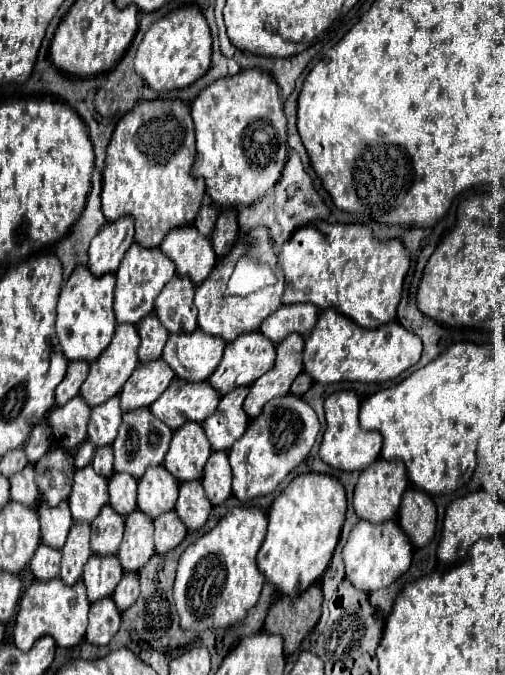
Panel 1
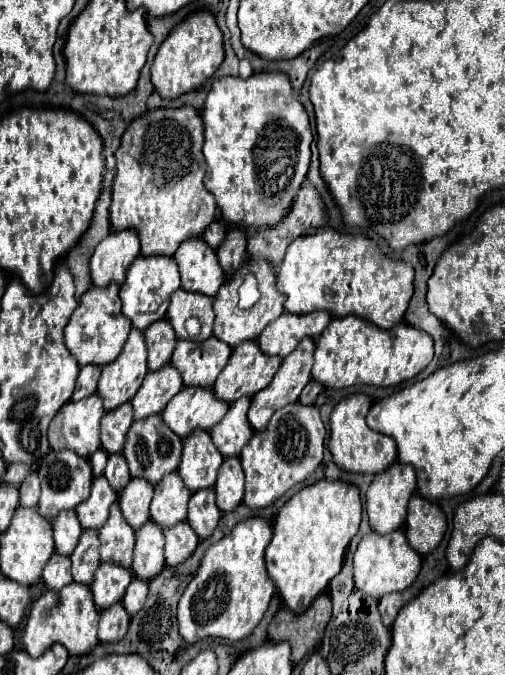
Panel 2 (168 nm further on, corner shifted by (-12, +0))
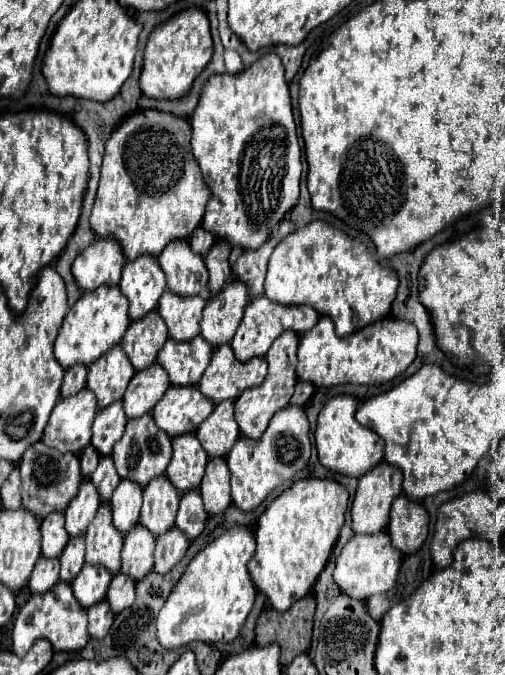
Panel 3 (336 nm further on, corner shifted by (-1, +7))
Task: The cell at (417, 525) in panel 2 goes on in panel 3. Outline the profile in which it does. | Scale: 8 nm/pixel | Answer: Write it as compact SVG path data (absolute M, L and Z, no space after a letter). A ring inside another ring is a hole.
M399 495L391 505L387 533L393 539L393 547L397 547L403 555L419 551L429 533L429 515L425 507L405 495Z

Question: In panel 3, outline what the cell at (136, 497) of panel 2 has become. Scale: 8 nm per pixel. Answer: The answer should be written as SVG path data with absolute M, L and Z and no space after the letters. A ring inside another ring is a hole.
M123 479L111 497L113 523L115 523L117 531L123 535L127 535L139 521L141 493L143 493L143 489L137 483Z

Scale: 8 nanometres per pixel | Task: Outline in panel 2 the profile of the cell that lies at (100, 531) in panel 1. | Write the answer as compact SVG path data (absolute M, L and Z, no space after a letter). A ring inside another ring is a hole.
M114 502L110 518L100 530L100 558L102 562L120 562L130 568L134 550L134 530L122 516L120 506Z

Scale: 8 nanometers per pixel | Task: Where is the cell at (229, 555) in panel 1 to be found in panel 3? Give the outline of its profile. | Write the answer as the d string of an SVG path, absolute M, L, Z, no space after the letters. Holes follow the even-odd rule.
M233 527L233 529L225 531L221 537L217 537L215 541L211 541L205 549L201 549L191 559L183 577L179 579L179 583L175 585L169 599L165 601L165 605L159 611L157 641L161 641L161 647L177 649L177 647L185 647L187 643L193 643L193 641L231 643L239 635L247 615L253 609L253 601L255 601L255 585L247 571L247 563L253 557L253 553L255 553L253 533L247 527Z

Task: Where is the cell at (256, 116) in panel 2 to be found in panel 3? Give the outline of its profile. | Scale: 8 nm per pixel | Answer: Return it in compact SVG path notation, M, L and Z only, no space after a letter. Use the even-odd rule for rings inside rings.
M269 53L237 75L211 75L189 117L191 151L211 191L201 227L245 251L261 247L299 199L301 149L283 73L279 55Z

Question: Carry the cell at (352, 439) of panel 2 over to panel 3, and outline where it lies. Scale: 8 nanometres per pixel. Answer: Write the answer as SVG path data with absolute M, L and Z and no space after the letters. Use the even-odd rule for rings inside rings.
M337 395L325 403L319 413L319 421L315 427L315 445L319 453L319 461L325 469L349 477L361 477L365 471L371 471L377 463L383 461L383 443L375 431L361 427L355 421L359 401L351 395Z

